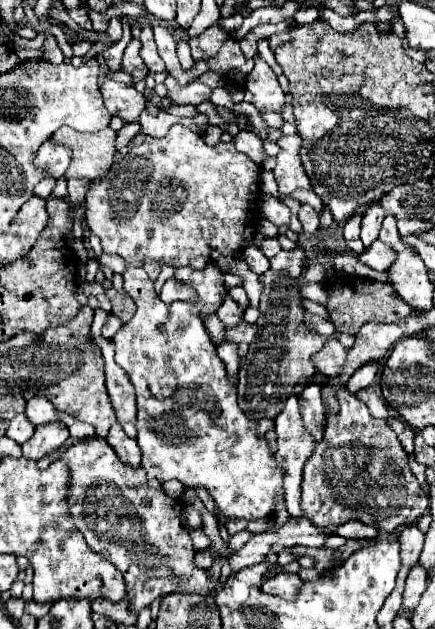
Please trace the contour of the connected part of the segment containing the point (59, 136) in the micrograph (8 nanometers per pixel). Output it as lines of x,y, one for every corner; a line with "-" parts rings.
69,126
59,128
51,140
65,144
73,152
71,166
67,170
67,178
101,178
115,160
115,138
117,134
111,128
99,132
77,132

